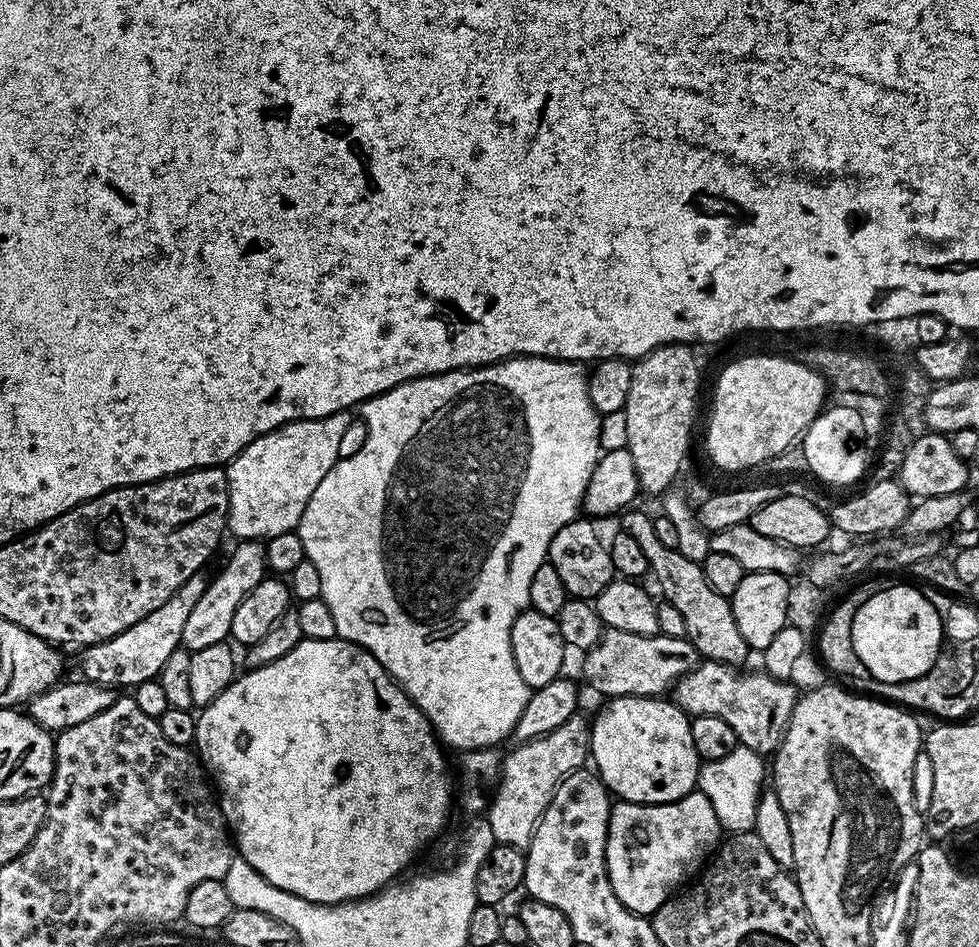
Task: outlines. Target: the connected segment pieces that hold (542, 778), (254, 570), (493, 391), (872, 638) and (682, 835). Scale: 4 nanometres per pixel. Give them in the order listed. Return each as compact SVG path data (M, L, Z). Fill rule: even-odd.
M581 713L571 716L558 729L550 734L542 735L537 739L523 741L501 761L500 779L495 787L495 794L490 798L486 818L490 822L490 830L494 833L497 844L514 846L515 848L526 850L532 840L533 830L536 828L546 806L553 798L554 790L569 775L580 767L583 767L588 760L588 747L590 744L590 724L582 718Z
M242 540L233 545L228 561L221 566L216 577L213 575L209 579L202 598L198 598L186 627L182 629L180 643L191 653L214 646L215 643L225 643L232 635L234 613L238 611L242 598L246 598L246 594L250 594L250 590L254 590L254 586L266 578L268 562L265 545L259 540Z
M518 356L511 360L501 360L498 364L489 364L486 368L441 372L438 376L420 376L417 380L408 380L404 384L394 386L388 392L371 396L358 408L359 415L368 423L366 446L362 446L362 450L358 450L358 454L350 454L350 458L336 461L336 465L330 470L330 474L326 474L326 478L322 478L322 482L318 482L318 490L314 490L310 502L306 502L306 510L300 519L298 533L302 538L304 554L307 560L314 562L314 567L322 577L320 599L326 602L326 606L330 606L330 614L334 614L337 637L348 640L359 648L365 648L370 654L374 654L378 663L391 674L392 679L404 689L406 695L426 714L426 718L432 724L432 731L449 749L452 747L460 748L459 750L471 750L473 748L496 748L500 746L500 743L507 736L511 737L515 733L518 718L522 718L522 710L526 710L530 690L526 686L526 682L522 682L522 674L518 674L518 666L514 662L514 650L510 646L510 630L514 626L514 618L518 618L518 614L529 607L530 581L534 579L538 566L546 563L548 547L554 538L554 534L558 534L558 530L562 530L562 526L566 526L571 520L577 519L581 515L586 486L590 482L592 472L596 469L596 464L602 455L602 447L600 448L600 423L602 420L590 402L588 372L580 368L583 367L571 360L548 360L545 356Z
M896 582L892 589L882 590L881 593L867 599L854 615L854 653L862 660L872 680L881 680L891 684L916 680L922 674L926 674L930 666L934 666L942 650L943 642L944 627L938 618L938 610L934 610L934 606L923 591L919 592L918 589L911 588L910 585L902 584L902 582Z
M698 790L675 804L632 804L620 800L613 803L606 838L610 886L614 886L622 906L639 916L651 917L685 883L687 872L696 874L705 867L721 840L718 814L714 814L710 798Z

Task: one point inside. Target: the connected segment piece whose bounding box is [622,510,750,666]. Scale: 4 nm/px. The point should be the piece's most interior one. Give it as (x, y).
(710, 627)

